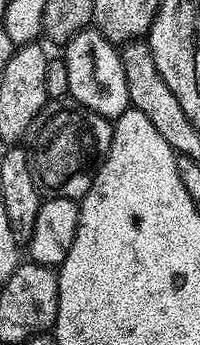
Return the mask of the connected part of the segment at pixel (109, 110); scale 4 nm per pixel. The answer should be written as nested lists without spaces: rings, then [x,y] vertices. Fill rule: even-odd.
[[[93,27],[85,28],[83,32],[78,32],[67,40],[64,51],[68,66],[69,99],[107,118],[123,116],[131,103],[128,82],[124,78],[121,51]]]

